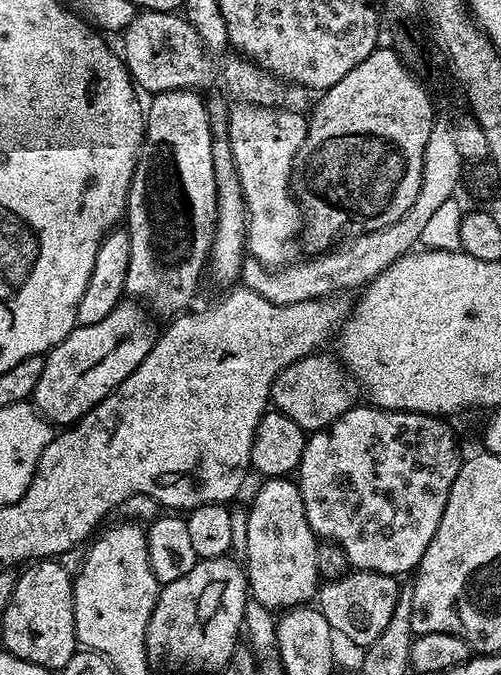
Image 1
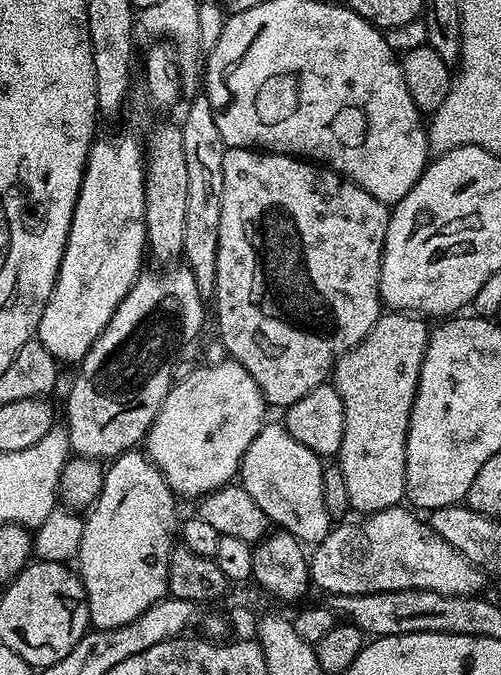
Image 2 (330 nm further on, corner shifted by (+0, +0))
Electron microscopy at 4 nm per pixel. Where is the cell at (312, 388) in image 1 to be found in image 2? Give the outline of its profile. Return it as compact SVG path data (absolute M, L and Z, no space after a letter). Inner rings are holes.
M395 310L385 311L378 322L366 334L358 346L338 358L330 377L342 398L344 433L338 453L338 465L349 490L351 511L356 514L371 514L387 508L395 508L405 499L406 486L406 440L412 407L418 390L418 380L426 346L430 335L429 325L419 315Z

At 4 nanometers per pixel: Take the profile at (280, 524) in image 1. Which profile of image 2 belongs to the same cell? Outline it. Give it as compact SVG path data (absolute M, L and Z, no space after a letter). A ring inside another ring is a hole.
M268 422L254 442L250 442L240 463L238 480L277 529L288 532L305 546L315 546L322 543L330 531L330 519L323 502L324 469L321 457L306 450L298 438L284 429L283 423Z

